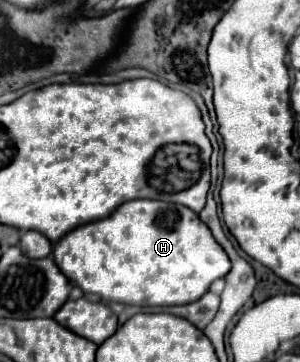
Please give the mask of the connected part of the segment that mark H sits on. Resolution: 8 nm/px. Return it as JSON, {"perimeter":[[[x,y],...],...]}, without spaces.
{"perimeter":[[[135,199],[109,217],[81,225],[55,243],[57,267],[85,293],[131,305],[187,305],[201,299],[215,279],[229,273],[231,261],[199,215],[177,203]]]}

